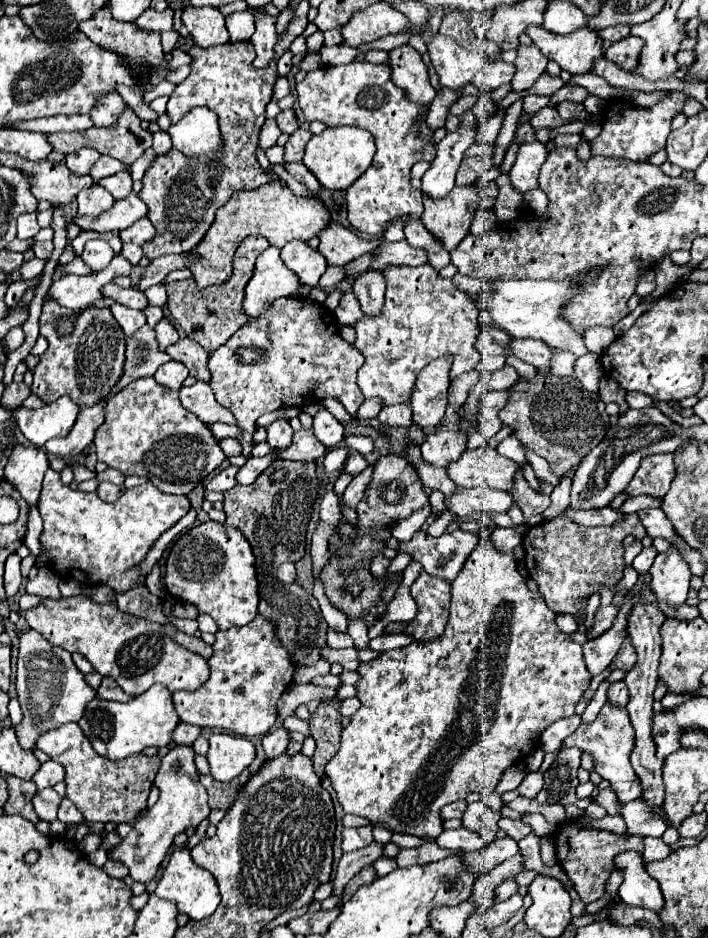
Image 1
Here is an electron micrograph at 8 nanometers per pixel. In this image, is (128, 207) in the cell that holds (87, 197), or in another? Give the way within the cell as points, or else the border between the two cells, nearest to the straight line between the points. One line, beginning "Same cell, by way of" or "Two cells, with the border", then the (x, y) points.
Two cells, with the border (78, 215), (90, 217), (100, 216), (104, 211), (106, 211), (106, 209), (110, 208), (110, 205), (114, 204), (114, 199)

